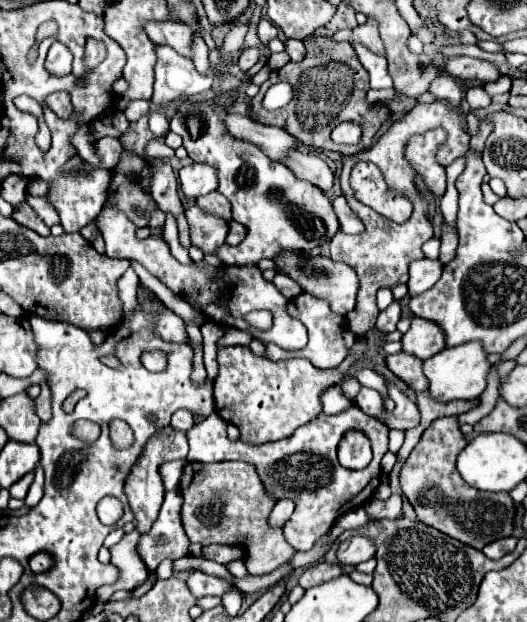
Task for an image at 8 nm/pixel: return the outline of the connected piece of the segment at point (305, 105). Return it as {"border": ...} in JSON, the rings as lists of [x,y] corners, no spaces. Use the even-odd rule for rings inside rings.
{"border":[[[309,35],[303,40],[307,53],[300,63],[290,61],[282,69],[270,73],[270,77],[260,85],[258,95],[250,101],[250,111],[254,115],[254,121],[258,121],[262,125],[282,127],[290,135],[294,135],[300,143],[304,143],[308,147],[322,149],[322,151],[336,151],[336,153],[344,153],[344,155],[356,155],[356,153],[372,147],[374,135],[378,133],[378,129],[390,117],[392,111],[384,103],[368,103],[366,101],[366,93],[370,89],[368,87],[368,71],[358,61],[350,43],[346,43],[346,41],[334,42],[332,38],[322,37],[323,40],[329,42],[332,50],[331,53],[328,51],[320,53],[316,51],[315,47],[318,39],[317,36]],[[278,81],[286,81],[294,87],[294,99],[296,101],[290,101],[284,109],[278,109],[278,111],[264,111],[260,107],[264,91]],[[342,121],[364,123],[364,135],[362,135],[360,145],[354,145],[354,147],[336,145],[330,139],[332,129]]]}

